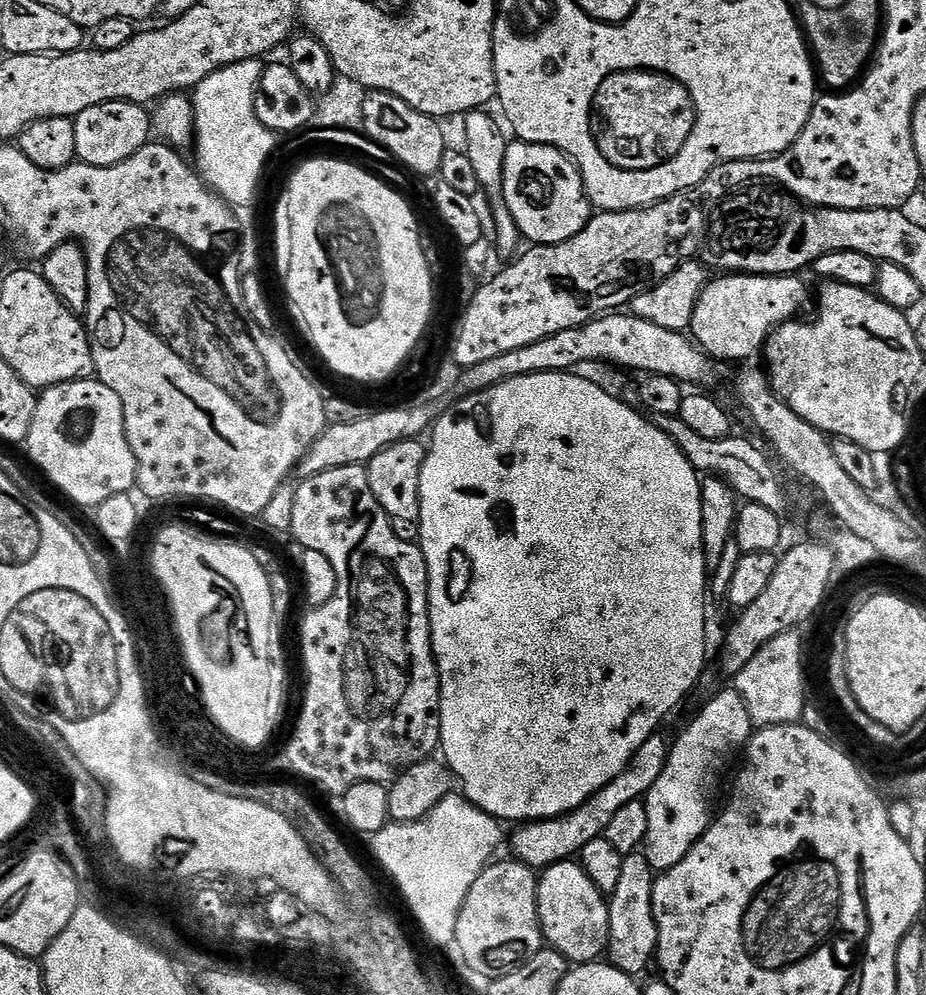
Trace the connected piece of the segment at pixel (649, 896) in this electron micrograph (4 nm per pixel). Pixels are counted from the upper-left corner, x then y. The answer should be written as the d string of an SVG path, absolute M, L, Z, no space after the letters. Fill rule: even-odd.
M643 851L624 857L621 878L608 896L610 934L608 935L607 961L631 977L637 977L651 965L657 946L657 922L653 914L653 886L656 873Z

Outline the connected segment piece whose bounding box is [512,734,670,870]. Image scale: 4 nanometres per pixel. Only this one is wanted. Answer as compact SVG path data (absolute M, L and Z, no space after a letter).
M657 734L646 738L638 750L634 750L634 758L598 794L594 794L580 808L575 808L573 812L568 812L565 816L555 816L552 820L534 820L524 822L519 825L520 833L513 838L512 844L516 847L515 859L521 860L524 864L529 864L534 870L543 870L557 864L563 860L570 860L579 857L582 846L594 842L594 838L604 835L606 826L610 826L610 821L614 819L614 814L622 810L622 806L627 806L629 802L643 800L648 792L658 782L658 777L662 775L662 770L666 770L668 761L669 741Z

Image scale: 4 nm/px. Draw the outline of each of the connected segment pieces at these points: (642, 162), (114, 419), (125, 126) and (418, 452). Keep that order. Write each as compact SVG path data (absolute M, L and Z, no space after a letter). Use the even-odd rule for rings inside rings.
M615 72L602 86L594 105L594 135L604 159L623 172L657 168L682 150L694 130L696 107L690 90L661 72Z
M71 380L39 393L26 441L28 456L70 499L95 510L106 498L136 488L136 459L126 438L122 402L101 380Z
M111 100L98 106L90 106L74 119L76 160L90 166L105 168L118 162L126 162L130 154L134 154L143 144L149 143L154 132L149 109L142 104L131 104L128 100Z
M419 439L394 442L382 450L382 454L374 454L367 464L370 490L374 490L374 498L378 498L378 506L386 510L390 518L390 526L394 526L394 534L400 540L420 539L420 487L422 486L422 466L426 455L425 445Z

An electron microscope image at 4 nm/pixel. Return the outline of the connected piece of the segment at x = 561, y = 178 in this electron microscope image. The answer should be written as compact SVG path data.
M519 138L511 141L506 150L504 205L510 210L521 237L532 246L566 242L566 238L574 238L574 234L581 232L594 215L594 209L584 189L582 174L576 168L575 162L557 148L545 144L531 144Z

